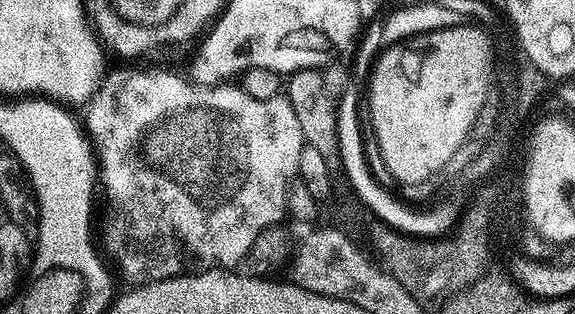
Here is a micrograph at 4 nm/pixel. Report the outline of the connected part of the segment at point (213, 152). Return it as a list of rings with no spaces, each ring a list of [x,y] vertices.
[[[151,70],[148,74],[135,74],[132,78],[108,73],[102,86],[95,91],[91,101],[86,103],[85,128],[97,149],[101,186],[102,189],[103,186],[107,189],[107,202],[111,205],[107,210],[107,219],[103,222],[101,246],[105,254],[107,249],[106,257],[115,261],[114,269],[119,269],[124,280],[132,287],[169,280],[179,274],[199,274],[202,270],[230,270],[238,267],[253,247],[257,236],[270,226],[280,225],[288,217],[287,193],[291,182],[298,175],[301,152],[305,145],[301,123],[297,121],[297,112],[293,112],[293,104],[285,96],[273,100],[253,100],[253,96],[249,96],[238,85],[231,85],[235,84],[196,86],[167,70]]]

